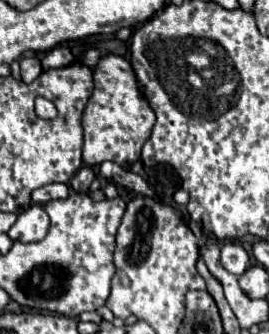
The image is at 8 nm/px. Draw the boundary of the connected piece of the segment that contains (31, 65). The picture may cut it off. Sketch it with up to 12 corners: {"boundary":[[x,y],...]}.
{"boundary":[[23,57],[21,79],[35,81],[41,75],[41,61],[37,57]]}

